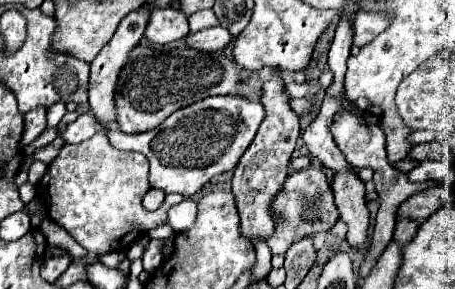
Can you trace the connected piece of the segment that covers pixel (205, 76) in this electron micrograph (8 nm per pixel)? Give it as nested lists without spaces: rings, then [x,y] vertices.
[[[137,46],[131,56],[127,66],[123,68],[119,82],[117,82],[117,94],[115,94],[115,102],[117,102],[117,122],[121,132],[127,134],[139,134],[139,132],[149,132],[153,128],[157,128],[157,124],[161,124],[165,118],[169,118],[175,110],[185,108],[187,104],[193,104],[197,100],[203,100],[207,96],[215,96],[215,94],[239,94],[239,86],[245,82],[239,66],[235,64],[235,60],[231,56],[227,56],[225,52],[199,52],[195,48],[183,48],[183,50],[161,50],[161,48],[153,48],[153,46]]]

